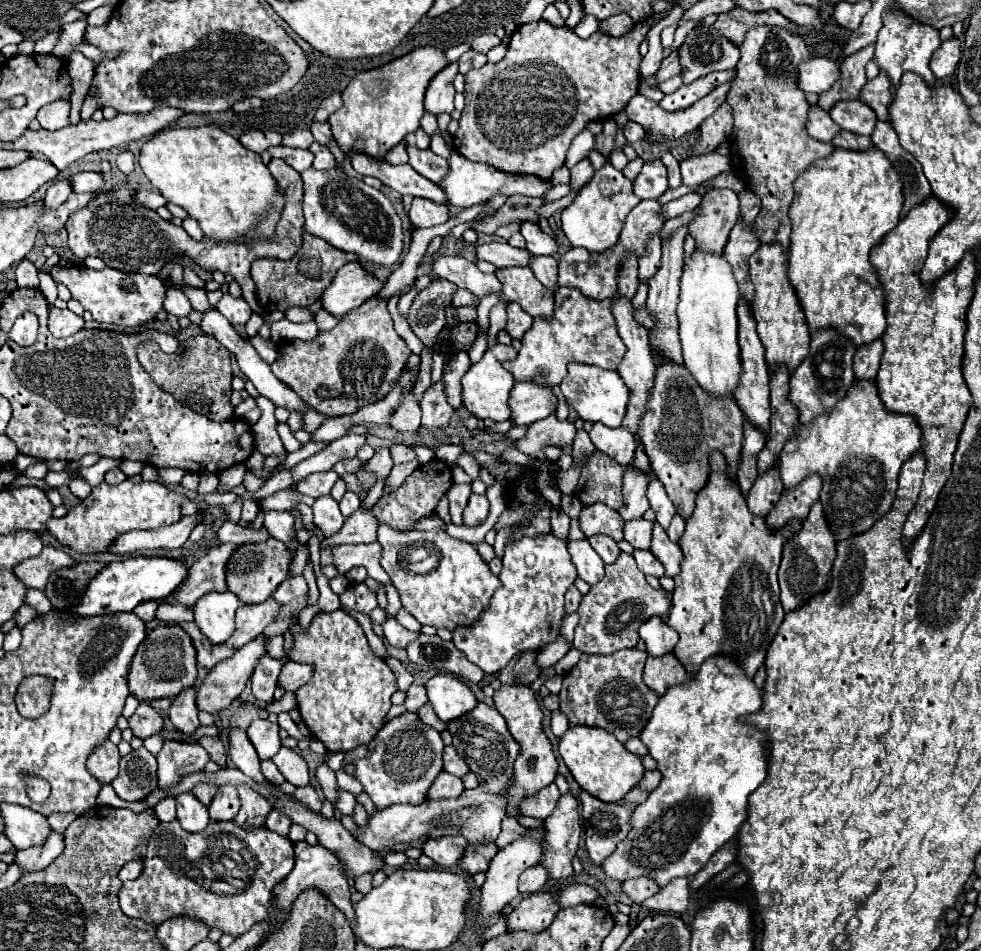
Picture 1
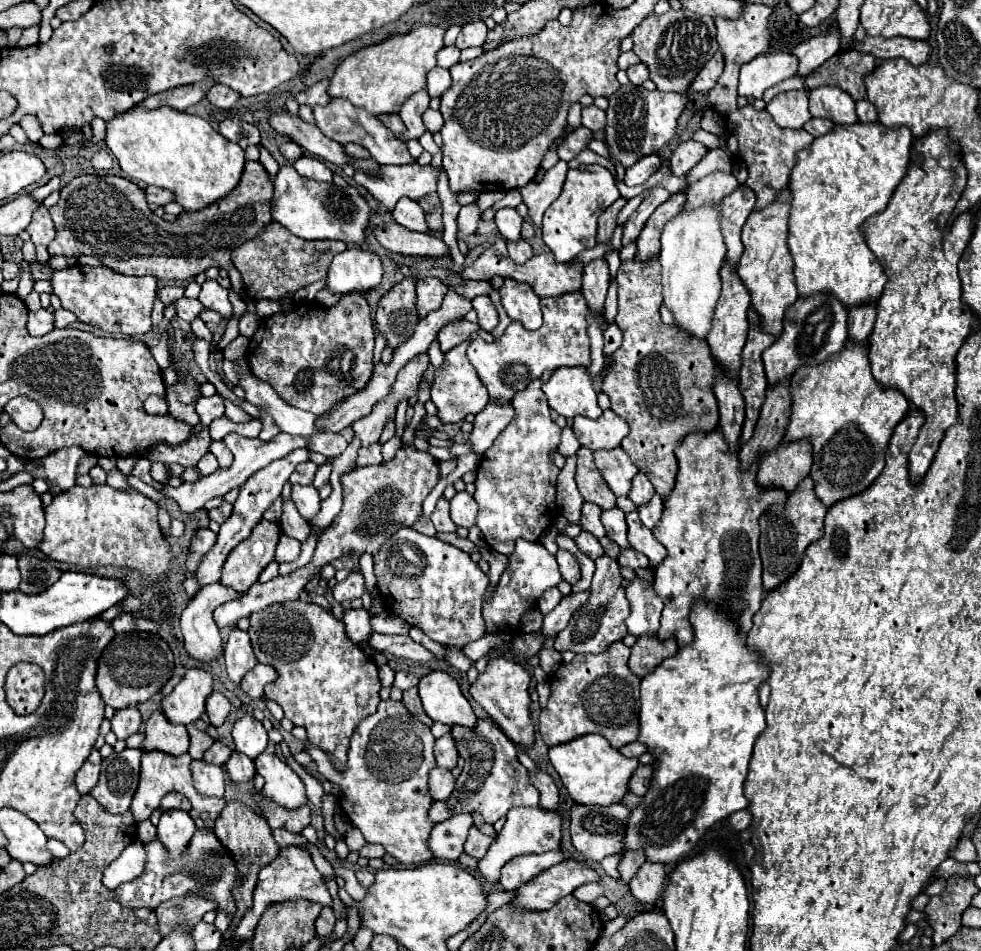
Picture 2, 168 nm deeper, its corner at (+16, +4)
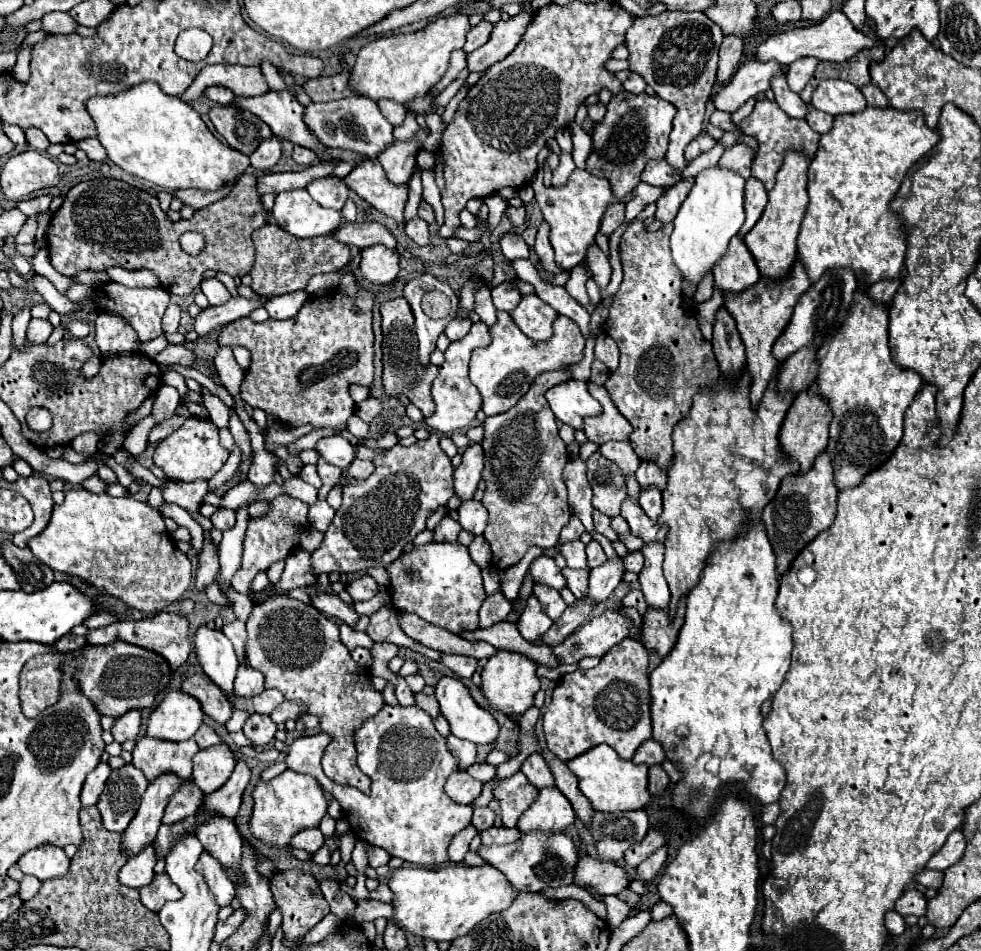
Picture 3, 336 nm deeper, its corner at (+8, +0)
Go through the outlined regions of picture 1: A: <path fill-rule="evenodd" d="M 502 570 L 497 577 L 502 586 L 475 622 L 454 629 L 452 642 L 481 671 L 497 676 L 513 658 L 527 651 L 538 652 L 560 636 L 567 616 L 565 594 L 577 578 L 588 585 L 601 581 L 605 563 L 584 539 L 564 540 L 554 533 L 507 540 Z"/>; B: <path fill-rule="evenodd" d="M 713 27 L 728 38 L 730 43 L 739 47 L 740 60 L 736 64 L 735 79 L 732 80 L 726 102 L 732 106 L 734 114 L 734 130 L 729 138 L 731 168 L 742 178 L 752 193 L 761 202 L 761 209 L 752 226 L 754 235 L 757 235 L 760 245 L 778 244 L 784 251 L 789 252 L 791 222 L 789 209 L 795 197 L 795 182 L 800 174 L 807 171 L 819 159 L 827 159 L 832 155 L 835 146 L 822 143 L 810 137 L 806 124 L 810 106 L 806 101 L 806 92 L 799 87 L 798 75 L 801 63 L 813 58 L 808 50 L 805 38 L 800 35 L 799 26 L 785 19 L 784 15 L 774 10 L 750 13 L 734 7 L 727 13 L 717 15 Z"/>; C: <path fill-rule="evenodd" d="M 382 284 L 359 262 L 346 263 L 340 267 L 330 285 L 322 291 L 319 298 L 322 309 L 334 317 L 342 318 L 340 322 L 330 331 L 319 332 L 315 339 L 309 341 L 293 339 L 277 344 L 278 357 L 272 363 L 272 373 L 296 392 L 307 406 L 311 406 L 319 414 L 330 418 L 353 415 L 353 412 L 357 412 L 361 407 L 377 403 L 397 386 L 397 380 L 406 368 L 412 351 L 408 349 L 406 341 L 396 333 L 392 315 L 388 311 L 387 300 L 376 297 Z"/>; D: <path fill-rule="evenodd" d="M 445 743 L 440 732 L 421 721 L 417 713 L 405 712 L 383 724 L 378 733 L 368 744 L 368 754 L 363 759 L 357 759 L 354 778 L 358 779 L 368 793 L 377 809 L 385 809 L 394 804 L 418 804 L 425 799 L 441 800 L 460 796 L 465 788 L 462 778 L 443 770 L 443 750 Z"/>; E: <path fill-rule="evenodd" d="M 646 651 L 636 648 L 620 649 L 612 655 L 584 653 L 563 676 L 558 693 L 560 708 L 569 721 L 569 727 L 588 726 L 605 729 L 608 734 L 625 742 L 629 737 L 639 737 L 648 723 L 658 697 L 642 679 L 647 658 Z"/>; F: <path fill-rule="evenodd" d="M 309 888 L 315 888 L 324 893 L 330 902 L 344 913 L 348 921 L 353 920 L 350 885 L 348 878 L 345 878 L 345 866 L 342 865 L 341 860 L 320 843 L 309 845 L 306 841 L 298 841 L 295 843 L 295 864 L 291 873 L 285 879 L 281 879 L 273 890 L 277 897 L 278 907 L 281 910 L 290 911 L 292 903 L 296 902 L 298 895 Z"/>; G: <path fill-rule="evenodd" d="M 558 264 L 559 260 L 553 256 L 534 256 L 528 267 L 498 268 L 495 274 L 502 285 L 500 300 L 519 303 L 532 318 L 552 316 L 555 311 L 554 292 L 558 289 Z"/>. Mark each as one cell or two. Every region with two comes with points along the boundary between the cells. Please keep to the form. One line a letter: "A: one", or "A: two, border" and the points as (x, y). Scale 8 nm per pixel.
A: two, border (567, 540), (567, 553), (578, 577)
B: two, border (799, 35), (793, 34), (782, 27), (757, 25), (752, 26), (745, 33), (739, 46)
C: two, border (375, 297), (367, 298), (356, 308), (353, 308), (341, 317)
D: two, border (442, 769), (427, 788), (427, 798)
E: one
F: one
G: two, border (529, 265), (532, 273), (553, 292)

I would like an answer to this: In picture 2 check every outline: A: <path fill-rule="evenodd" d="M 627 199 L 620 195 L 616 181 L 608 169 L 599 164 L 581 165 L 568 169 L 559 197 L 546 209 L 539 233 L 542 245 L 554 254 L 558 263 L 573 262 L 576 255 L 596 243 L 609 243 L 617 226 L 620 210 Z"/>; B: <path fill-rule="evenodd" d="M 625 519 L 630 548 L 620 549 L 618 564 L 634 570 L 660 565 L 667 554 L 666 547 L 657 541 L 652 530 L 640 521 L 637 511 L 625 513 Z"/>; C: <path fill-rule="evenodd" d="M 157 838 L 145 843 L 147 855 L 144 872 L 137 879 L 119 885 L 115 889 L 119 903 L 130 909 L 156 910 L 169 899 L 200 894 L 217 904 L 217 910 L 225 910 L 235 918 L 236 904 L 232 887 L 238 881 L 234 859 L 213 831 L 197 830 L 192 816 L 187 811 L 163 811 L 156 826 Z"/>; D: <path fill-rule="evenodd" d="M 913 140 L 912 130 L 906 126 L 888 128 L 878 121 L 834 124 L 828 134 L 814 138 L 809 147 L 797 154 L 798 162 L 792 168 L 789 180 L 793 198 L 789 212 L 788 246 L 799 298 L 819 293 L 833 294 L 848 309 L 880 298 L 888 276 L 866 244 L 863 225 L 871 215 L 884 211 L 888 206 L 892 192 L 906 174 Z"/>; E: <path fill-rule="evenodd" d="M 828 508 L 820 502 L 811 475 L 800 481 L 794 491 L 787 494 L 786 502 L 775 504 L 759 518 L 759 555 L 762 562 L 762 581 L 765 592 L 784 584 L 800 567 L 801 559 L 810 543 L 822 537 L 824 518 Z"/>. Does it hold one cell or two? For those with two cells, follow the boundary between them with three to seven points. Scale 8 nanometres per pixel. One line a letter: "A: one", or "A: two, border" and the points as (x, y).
A: two, border (621, 196), (616, 198), (599, 215), (596, 221), (596, 242)
B: two, border (630, 546), (642, 553), (651, 565)
C: two, border (197, 830), (191, 836), (182, 852), (174, 857), (165, 850), (163, 844), (156, 838)
D: one
E: one

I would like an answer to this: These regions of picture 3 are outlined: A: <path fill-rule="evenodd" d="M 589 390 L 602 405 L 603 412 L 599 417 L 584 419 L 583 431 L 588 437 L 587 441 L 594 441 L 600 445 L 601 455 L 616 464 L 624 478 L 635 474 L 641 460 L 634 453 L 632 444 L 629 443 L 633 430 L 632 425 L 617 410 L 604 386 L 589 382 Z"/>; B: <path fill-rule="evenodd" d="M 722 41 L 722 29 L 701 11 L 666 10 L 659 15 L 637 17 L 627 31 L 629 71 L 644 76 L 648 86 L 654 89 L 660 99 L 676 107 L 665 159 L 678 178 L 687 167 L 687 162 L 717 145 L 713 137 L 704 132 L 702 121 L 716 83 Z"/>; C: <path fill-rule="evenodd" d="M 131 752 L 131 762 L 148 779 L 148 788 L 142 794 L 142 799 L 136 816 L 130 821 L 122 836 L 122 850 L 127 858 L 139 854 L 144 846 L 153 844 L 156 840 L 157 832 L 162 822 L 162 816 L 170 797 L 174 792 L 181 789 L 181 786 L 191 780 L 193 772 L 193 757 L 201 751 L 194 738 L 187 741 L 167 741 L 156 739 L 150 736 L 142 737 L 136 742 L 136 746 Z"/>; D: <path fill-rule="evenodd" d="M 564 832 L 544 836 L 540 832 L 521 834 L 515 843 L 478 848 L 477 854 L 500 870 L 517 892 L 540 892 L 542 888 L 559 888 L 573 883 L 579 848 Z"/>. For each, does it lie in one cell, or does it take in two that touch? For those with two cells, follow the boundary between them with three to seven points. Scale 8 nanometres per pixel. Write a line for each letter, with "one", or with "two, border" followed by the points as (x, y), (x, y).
A: two, border (628, 441), (609, 441), (600, 445)
B: two, border (703, 132), (698, 134), (685, 147), (683, 152), (684, 158), (687, 161)
C: two, border (186, 780), (169, 771), (159, 774), (149, 782)
D: one

